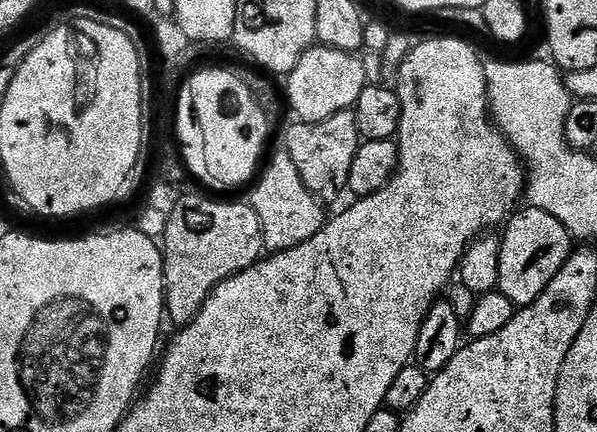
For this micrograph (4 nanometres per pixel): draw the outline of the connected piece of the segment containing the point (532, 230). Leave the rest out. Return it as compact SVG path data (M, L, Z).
M531 205L522 210L513 213L503 227L498 260L499 293L504 294L518 308L534 304L534 300L538 300L538 296L546 292L550 280L554 280L554 276L562 272L562 264L566 264L574 249L574 239L561 219L550 216L550 212L542 212Z

